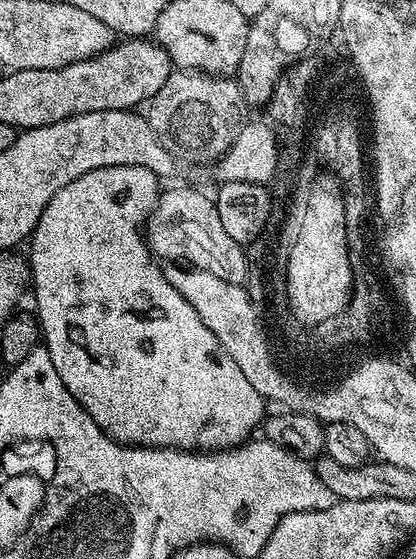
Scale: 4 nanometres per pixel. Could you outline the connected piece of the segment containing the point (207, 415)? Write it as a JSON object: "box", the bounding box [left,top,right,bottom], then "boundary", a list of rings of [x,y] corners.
{"box":[27,166,267,452],"boundary":[[[107,166],[103,170],[91,170],[91,174],[83,174],[83,178],[75,178],[75,182],[67,182],[51,202],[43,210],[32,236],[27,241],[29,256],[27,263],[31,273],[31,296],[37,299],[35,315],[41,325],[41,335],[45,348],[51,354],[51,362],[55,362],[55,371],[63,378],[63,386],[71,390],[75,402],[95,418],[97,425],[120,444],[140,446],[143,448],[178,448],[181,452],[223,452],[226,448],[236,448],[246,443],[258,431],[259,425],[267,415],[267,401],[264,396],[247,382],[243,370],[235,366],[231,354],[219,346],[219,338],[203,326],[203,318],[195,314],[195,306],[167,282],[162,265],[151,255],[148,243],[143,235],[143,225],[157,205],[159,195],[159,178],[151,170],[143,166]]]}

